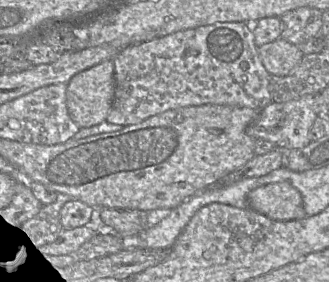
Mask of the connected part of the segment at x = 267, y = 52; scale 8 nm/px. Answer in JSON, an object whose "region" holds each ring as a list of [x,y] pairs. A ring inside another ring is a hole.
{"region":[[[282,37],[258,47],[263,66],[270,75],[286,76],[302,60],[301,50]]]}

